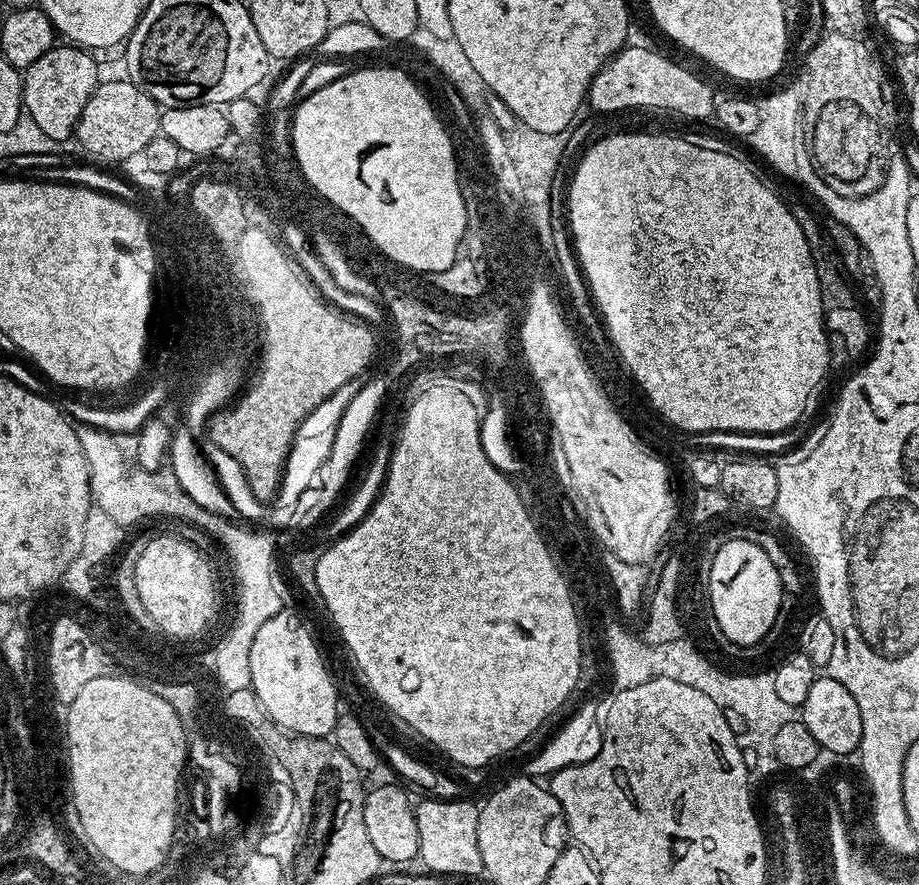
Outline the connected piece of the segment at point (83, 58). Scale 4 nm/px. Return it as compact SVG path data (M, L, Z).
M54 46L22 72L22 108L27 119L38 122L39 128L57 142L75 133L82 110L86 110L86 102L90 102L90 94L94 94L102 80L96 69L96 56L91 51L79 46L66 47Z

